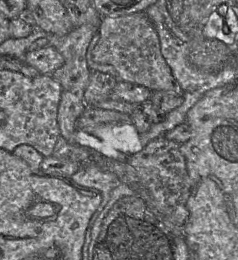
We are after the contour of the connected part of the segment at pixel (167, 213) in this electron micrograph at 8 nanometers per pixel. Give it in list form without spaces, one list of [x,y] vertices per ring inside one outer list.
[[[165,136],[149,141],[144,148],[126,161],[136,170],[143,186],[150,192],[155,206],[162,216],[172,223],[184,226],[189,218],[187,200],[191,194],[191,182],[186,159],[180,150],[181,144]]]

